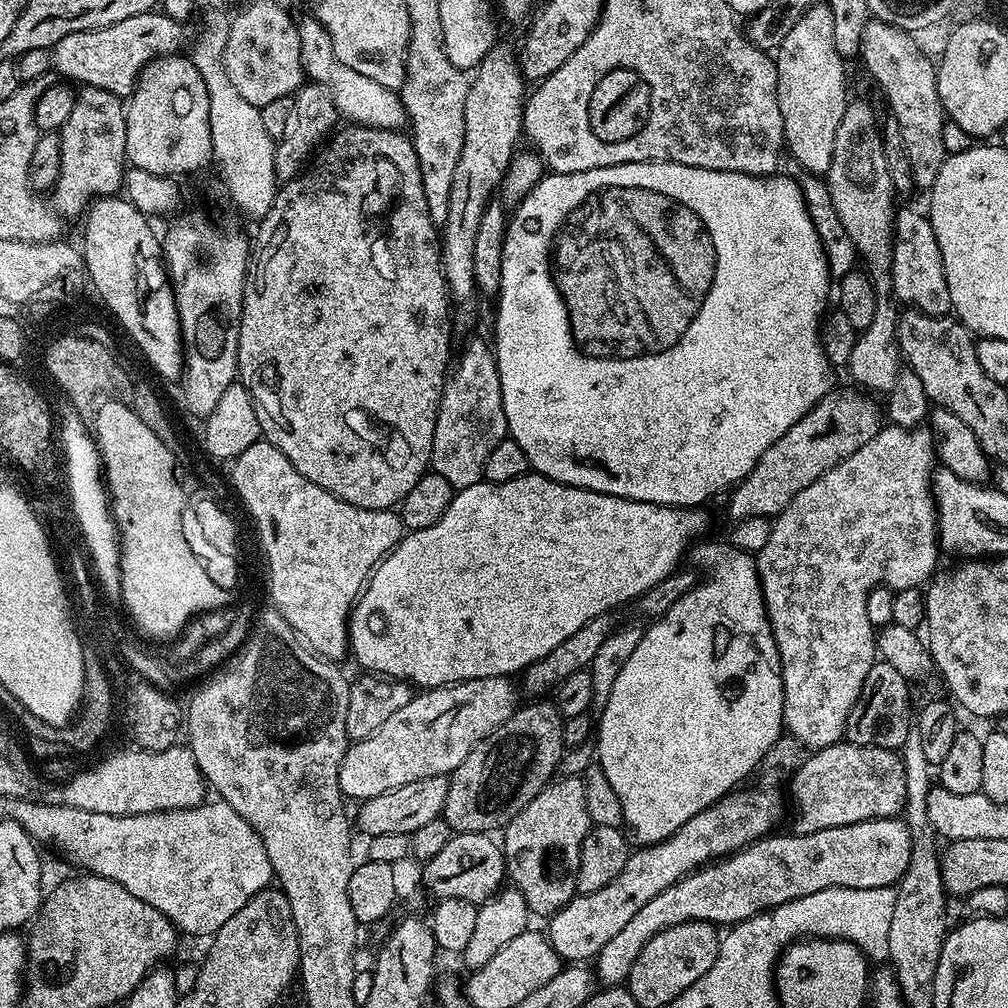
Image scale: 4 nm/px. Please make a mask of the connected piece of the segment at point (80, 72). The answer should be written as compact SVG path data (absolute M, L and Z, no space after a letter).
M160 10L134 14L105 28L66 34L66 38L59 40L50 50L52 66L55 75L65 81L101 88L115 96L128 98L136 91L141 72L157 56L171 56L183 49L180 47L184 44L184 28L181 21L164 15Z

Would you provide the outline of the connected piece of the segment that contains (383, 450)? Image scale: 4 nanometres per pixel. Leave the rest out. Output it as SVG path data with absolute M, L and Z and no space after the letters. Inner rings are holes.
M352 124L351 126L344 127L348 128L342 130L340 128L319 149L315 159L298 176L285 183L277 191L270 210L264 215L263 220L259 221L257 228L260 229L256 232L256 240L254 236L254 251L250 256L251 264L248 269L248 283L244 286L244 305L242 306L240 333L238 334L238 380L239 383L248 387L248 392L252 396L252 400L256 403L256 413L258 414L258 422L260 423L263 439L267 440L269 444L273 444L278 450L282 450L282 454L286 454L286 458L290 458L290 462L294 466L294 470L298 470L298 474L310 478L310 482L314 482L314 486L322 486L322 490L326 490L330 494L342 498L342 502L350 502L354 506L365 508L366 510L382 510L383 508L392 510L402 503L406 498L406 494L410 494L410 490L414 490L414 486L424 477L425 472L429 471L432 463L434 426L438 418L440 399L444 397L444 382L450 371L450 359L448 360L448 355L452 352L454 324L450 319L448 283L444 280L444 270L440 266L440 246L442 240L438 235L437 224L430 218L430 210L426 210L426 194L422 190L422 174L418 166L418 154L414 150L411 139L403 131L390 128L371 128L365 124ZM380 420L388 420L388 428Z

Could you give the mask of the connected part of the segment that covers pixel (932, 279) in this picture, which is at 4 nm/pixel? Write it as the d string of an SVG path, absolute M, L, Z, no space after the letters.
M900 208L895 218L895 237L892 245L893 294L901 305L925 312L927 316L946 316L952 312L950 286L946 286L946 274L942 266L942 250L938 250L938 238L934 238L934 226L923 211Z

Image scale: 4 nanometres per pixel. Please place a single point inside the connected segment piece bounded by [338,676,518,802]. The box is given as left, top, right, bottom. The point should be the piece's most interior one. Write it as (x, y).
(431, 735)

